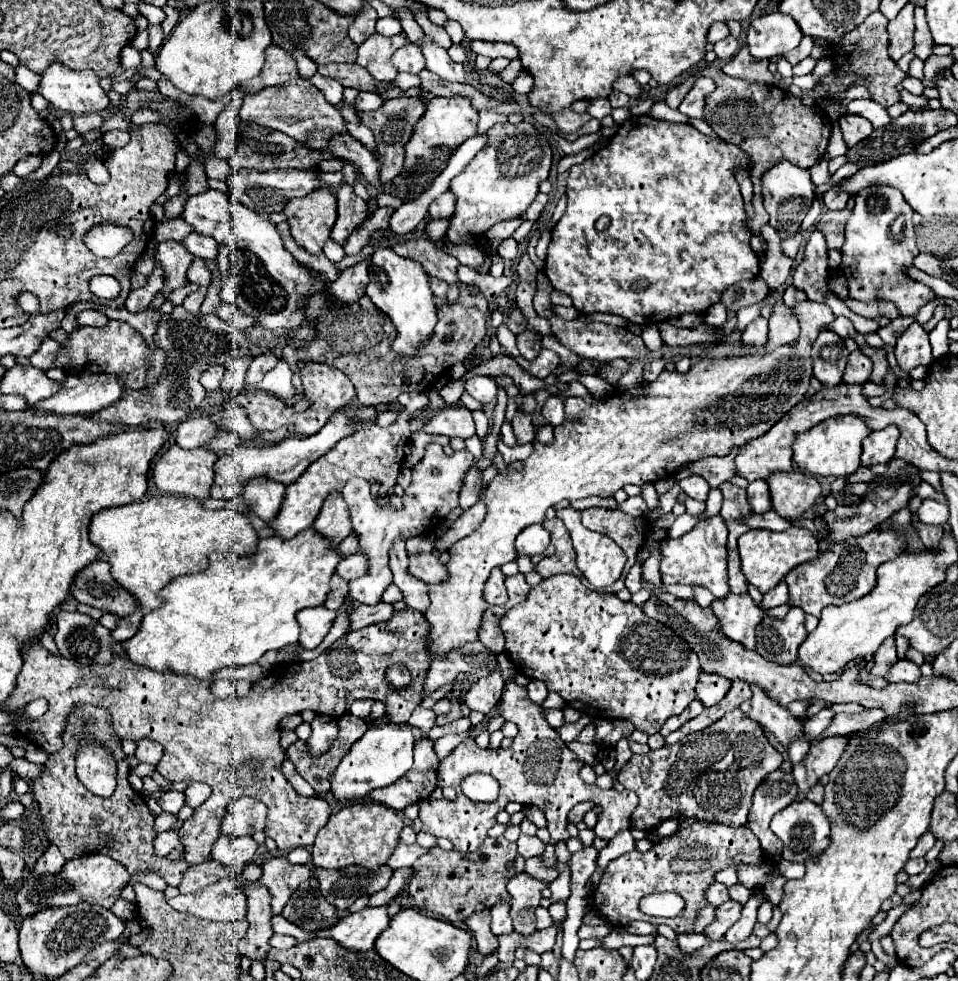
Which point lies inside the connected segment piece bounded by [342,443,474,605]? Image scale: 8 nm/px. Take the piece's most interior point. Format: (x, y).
(436, 481)

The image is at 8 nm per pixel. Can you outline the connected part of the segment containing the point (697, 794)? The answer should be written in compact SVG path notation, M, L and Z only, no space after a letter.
M734 709L714 725L686 735L674 745L664 745L646 755L632 755L618 781L638 795L638 807L632 813L636 829L648 831L660 821L680 815L740 827L746 825L754 789L780 763L782 755L770 745L764 729L746 713Z

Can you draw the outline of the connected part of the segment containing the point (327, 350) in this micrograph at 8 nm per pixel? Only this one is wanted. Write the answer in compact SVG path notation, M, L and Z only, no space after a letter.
M464 285L460 289L460 297L456 303L444 303L438 309L438 323L434 327L434 335L426 341L426 347L422 351L416 351L412 355L398 355L392 349L394 341L394 327L390 323L390 317L382 315L374 303L364 295L358 303L352 305L336 305L328 307L326 293L314 295L306 307L306 323L314 321L316 339L296 351L296 347L286 345L280 351L280 357L290 363L290 355L298 357L296 361L318 361L326 363L334 369L340 369L354 385L356 397L362 405L384 405L394 403L400 393L408 391L430 391L436 387L436 377L446 375L450 367L458 361L464 361L464 357L476 349L484 337L486 337L486 321L490 315L488 301L480 293L468 291Z

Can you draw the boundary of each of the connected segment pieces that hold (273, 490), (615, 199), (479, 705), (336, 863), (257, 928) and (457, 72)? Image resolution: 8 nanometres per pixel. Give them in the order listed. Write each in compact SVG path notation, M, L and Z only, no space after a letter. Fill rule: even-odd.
M250 479L242 491L242 499L254 515L258 515L262 521L270 521L276 517L282 505L284 489L286 487L282 483L274 483L272 479Z
M642 115L636 119L630 117L626 123L622 123L618 133L610 139L610 143L602 151L594 153L584 163L574 165L570 169L568 181L566 181L568 205L566 205L562 219L552 229L552 241L548 247L546 267L544 267L546 277L550 279L550 283L556 291L566 293L574 301L574 307L586 315L590 315L590 313L614 313L614 315L620 315L626 321L636 323L636 325L652 325L652 323L662 323L662 321L672 319L672 317L680 317L684 313L704 313L710 305L720 301L722 291L726 287L730 287L738 281L744 281L744 279L754 279L760 273L760 261L750 247L752 233L746 227L746 211L742 207L740 185L736 181L738 169L750 171L750 157L736 145L724 143L724 141L710 137L710 135L702 135L700 131L696 131L688 123L668 123L668 121L654 119L650 115ZM600 215L608 215L610 225L608 225L608 229L598 233L594 229L594 221Z
M496 669L486 679L476 681L466 691L464 703L468 705L470 711L478 711L478 713L486 715L498 705L498 699L502 697L502 691L504 691L504 679L500 675L500 669Z
M380 803L346 805L330 817L326 827L318 831L312 847L312 865L322 869L346 869L352 865L378 869L388 861L394 847L398 845L402 827L402 817L394 809L382 807Z
M252 883L246 887L248 897L248 933L244 939L240 939L240 955L248 957L250 961L266 961L266 955L270 951L270 937L274 935L270 919L270 893L266 887L258 887L258 883Z
M422 35L422 39L416 43L420 47L420 51L424 53L426 59L426 69L430 69L432 73L436 73L438 77L446 79L446 81L460 81L466 83L468 79L468 69L464 65L458 65L450 59L448 51L442 49L430 35Z

